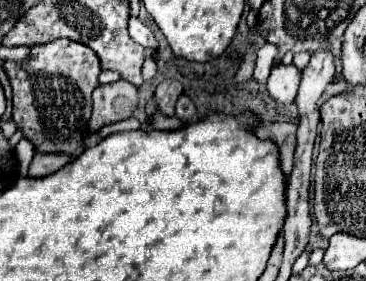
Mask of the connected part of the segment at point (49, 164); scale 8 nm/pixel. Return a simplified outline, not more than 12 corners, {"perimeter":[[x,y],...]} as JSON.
{"perimeter":[[40,155],[30,163],[30,177],[46,177],[72,155]]}

